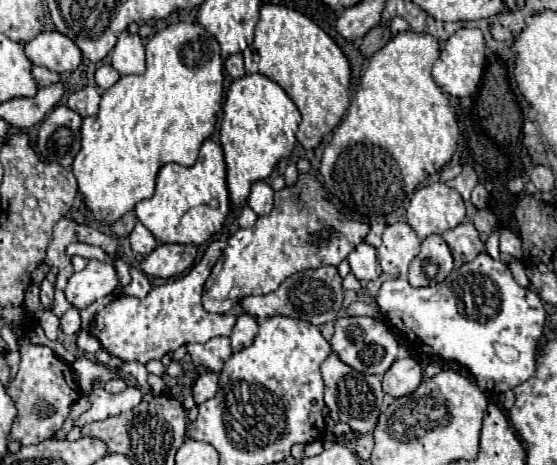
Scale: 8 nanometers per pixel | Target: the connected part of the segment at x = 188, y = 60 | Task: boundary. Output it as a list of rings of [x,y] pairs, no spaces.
[[[174,24],[154,34],[146,44],[146,72],[140,76],[120,76],[120,80],[102,94],[96,116],[84,118],[80,128],[80,152],[72,162],[72,174],[78,180],[78,192],[98,224],[114,224],[126,212],[134,210],[140,200],[152,198],[154,180],[162,164],[178,162],[192,166],[198,158],[202,142],[216,126],[216,114],[223,106],[223,59],[220,46],[200,24]]]

